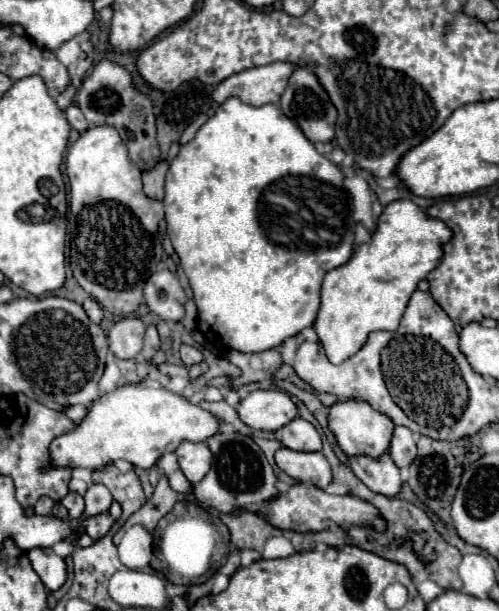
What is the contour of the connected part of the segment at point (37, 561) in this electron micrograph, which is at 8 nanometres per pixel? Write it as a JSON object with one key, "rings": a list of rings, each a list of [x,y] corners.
{"rings":[[[30,549],[28,559],[50,591],[56,591],[66,581],[66,563],[52,549]]]}

